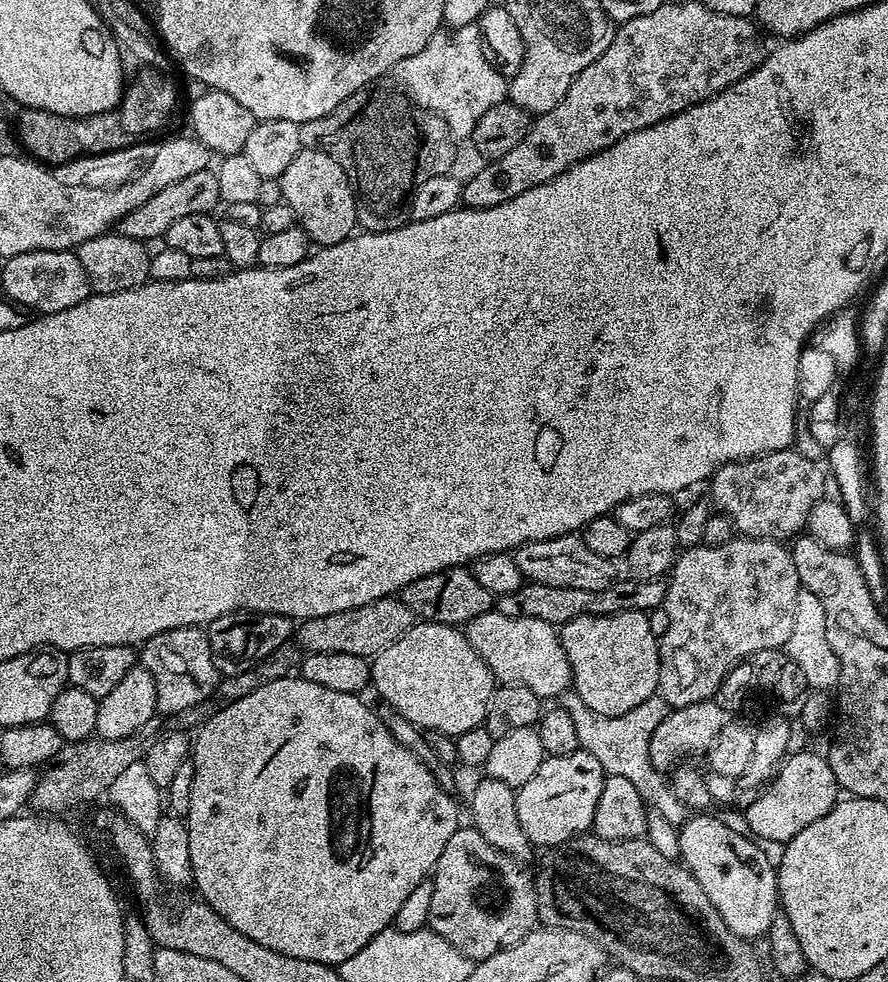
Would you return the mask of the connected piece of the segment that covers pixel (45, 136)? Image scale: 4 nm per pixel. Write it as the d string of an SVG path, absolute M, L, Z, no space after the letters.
M24 110L21 111L20 116L20 128L18 124L18 140L21 145L24 144L28 147L27 155L35 158L39 163L45 166L56 166L52 164L68 164L71 160L79 161L85 156L105 156L108 152L118 152L121 148L124 148L124 132L120 132L120 124L116 124L116 120L112 120L112 116L104 116L102 114L94 114L93 116L63 116L62 114L54 114L53 112L42 112L39 110Z

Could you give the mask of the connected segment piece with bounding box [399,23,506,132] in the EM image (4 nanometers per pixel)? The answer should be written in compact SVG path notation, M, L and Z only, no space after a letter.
M479 23L436 32L420 56L400 64L399 75L419 96L421 104L444 112L456 132L468 132L476 117L490 104L498 106L506 100L506 77L484 53Z

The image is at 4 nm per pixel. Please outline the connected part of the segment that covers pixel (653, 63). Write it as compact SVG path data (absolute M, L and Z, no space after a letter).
M662 2L651 14L623 21L616 28L610 46L606 46L606 50L602 50L602 54L598 54L598 58L594 58L594 62L590 62L590 66L570 82L570 90L566 90L562 102L558 102L554 110L539 113L532 120L526 138L522 138L510 154L501 160L490 161L484 169L463 181L463 203L469 208L489 208L510 198L518 198L518 194L526 194L526 190L550 182L558 174L570 170L570 166L626 138L626 134L654 126L674 114L685 112L690 106L717 96L723 88L738 82L760 65L762 51L756 30L757 25L749 17L718 14L702 2Z

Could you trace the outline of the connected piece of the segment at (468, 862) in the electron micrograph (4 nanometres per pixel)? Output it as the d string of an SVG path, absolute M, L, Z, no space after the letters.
M457 828L430 877L434 899L430 901L428 928L437 932L448 947L457 948L473 962L514 946L538 924L536 886L533 877L520 868L521 861L490 846L475 828Z

